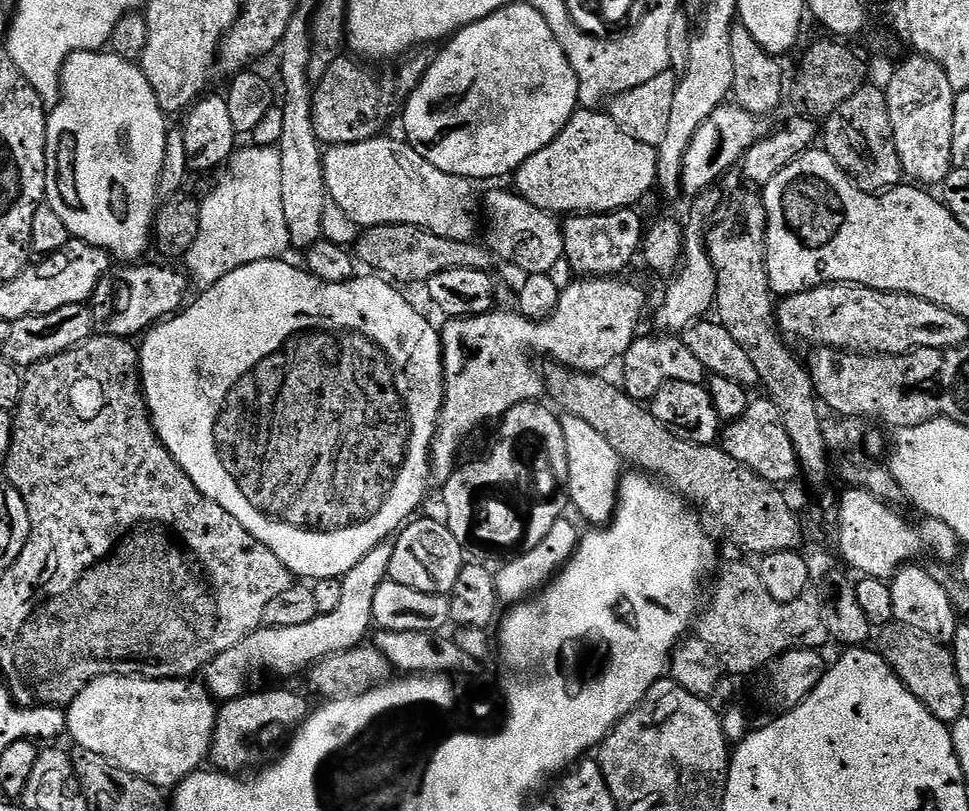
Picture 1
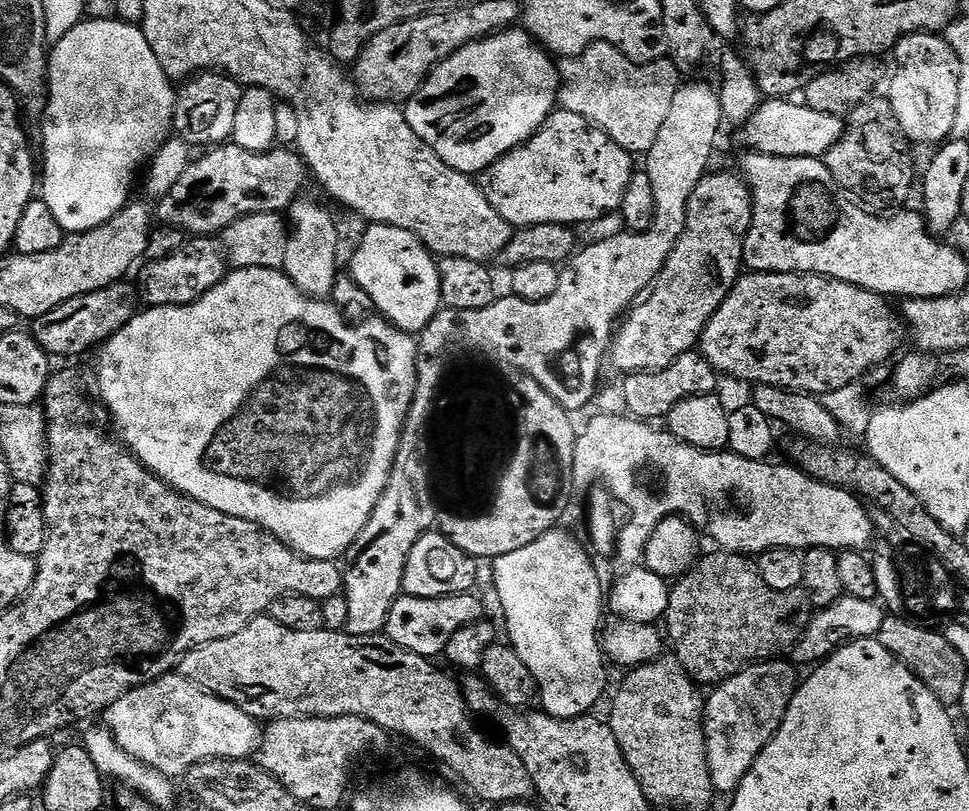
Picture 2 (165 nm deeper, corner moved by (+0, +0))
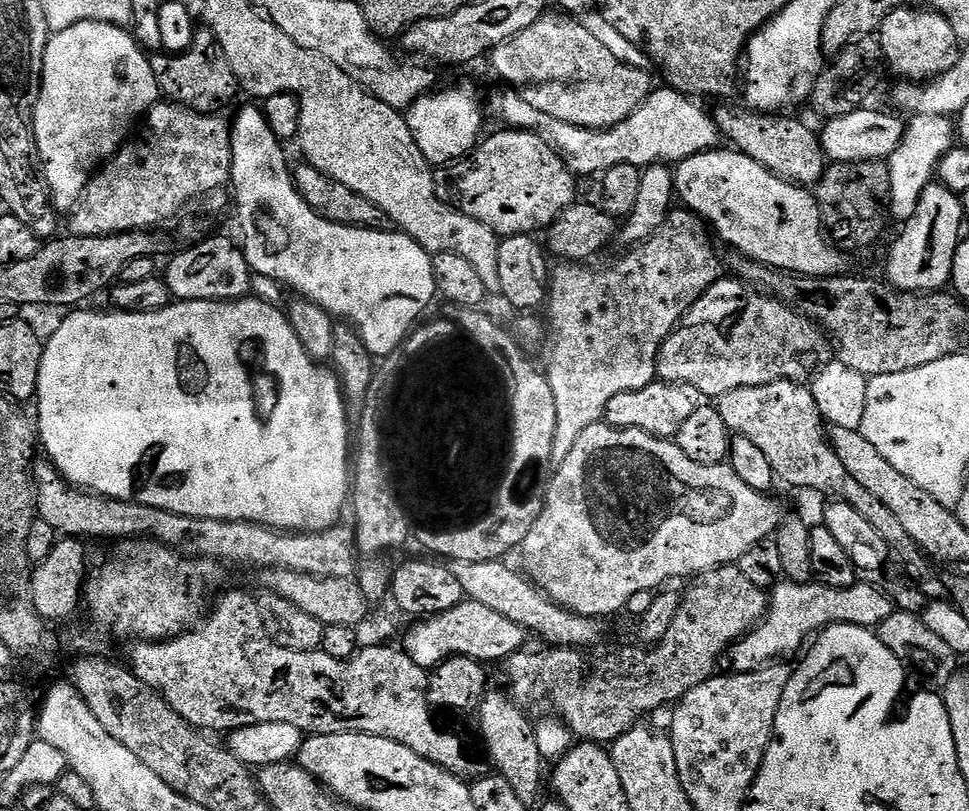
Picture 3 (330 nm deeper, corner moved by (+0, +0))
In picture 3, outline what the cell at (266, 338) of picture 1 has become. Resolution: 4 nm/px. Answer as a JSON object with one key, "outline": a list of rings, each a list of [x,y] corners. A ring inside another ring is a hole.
{"outline":[[[241,298],[239,300],[182,300],[173,302],[166,308],[159,308],[153,312],[111,310],[112,312],[80,312],[84,310],[72,310],[68,317],[56,328],[52,337],[47,337],[44,346],[44,361],[40,367],[40,396],[39,407],[42,409],[42,448],[50,452],[55,458],[55,465],[81,489],[87,490],[98,496],[110,496],[119,500],[136,500],[139,504],[149,504],[155,508],[161,508],[167,512],[177,512],[187,516],[201,516],[202,518],[214,518],[215,520],[253,520],[260,524],[269,524],[285,530],[296,532],[322,532],[325,528],[333,527],[348,500],[348,468],[350,472],[350,460],[348,464],[348,416],[344,413],[346,407],[345,393],[342,391],[342,380],[331,368],[332,372],[323,363],[313,359],[307,351],[303,341],[294,334],[289,323],[289,317],[284,312],[280,313],[272,304],[264,300],[252,300],[253,298]]]}

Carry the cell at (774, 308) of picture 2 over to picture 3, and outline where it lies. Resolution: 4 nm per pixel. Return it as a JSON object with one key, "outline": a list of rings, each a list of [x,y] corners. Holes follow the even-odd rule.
{"outline":[[[721,278],[702,298],[698,298],[683,321],[664,339],[658,365],[659,379],[693,384],[704,391],[705,397],[719,398],[746,386],[791,380],[799,377],[800,368],[819,369],[826,360],[824,355],[828,352],[829,337],[815,319],[805,316],[772,296],[759,296],[756,292],[747,296],[738,281]]]}

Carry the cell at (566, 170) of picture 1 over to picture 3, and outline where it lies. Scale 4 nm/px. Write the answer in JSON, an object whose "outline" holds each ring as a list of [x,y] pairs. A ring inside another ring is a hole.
{"outline":[[[511,126],[503,130],[505,132],[496,132],[493,136],[485,135],[471,155],[455,165],[456,192],[460,195],[458,204],[471,216],[486,222],[501,237],[536,234],[539,228],[547,229],[570,205],[577,203],[577,177],[565,157],[547,139],[544,141],[539,131]]]}

